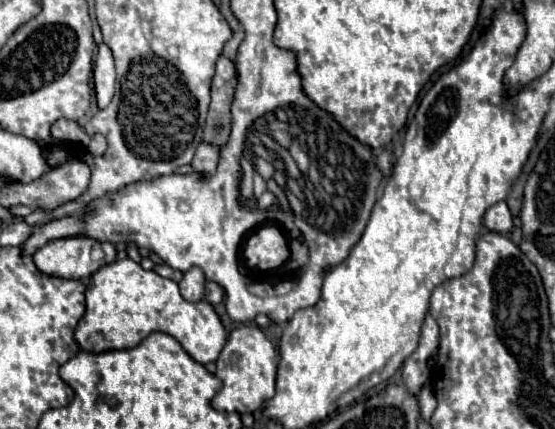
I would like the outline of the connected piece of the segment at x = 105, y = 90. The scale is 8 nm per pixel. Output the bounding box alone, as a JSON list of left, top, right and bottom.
[94,44,116,108]

